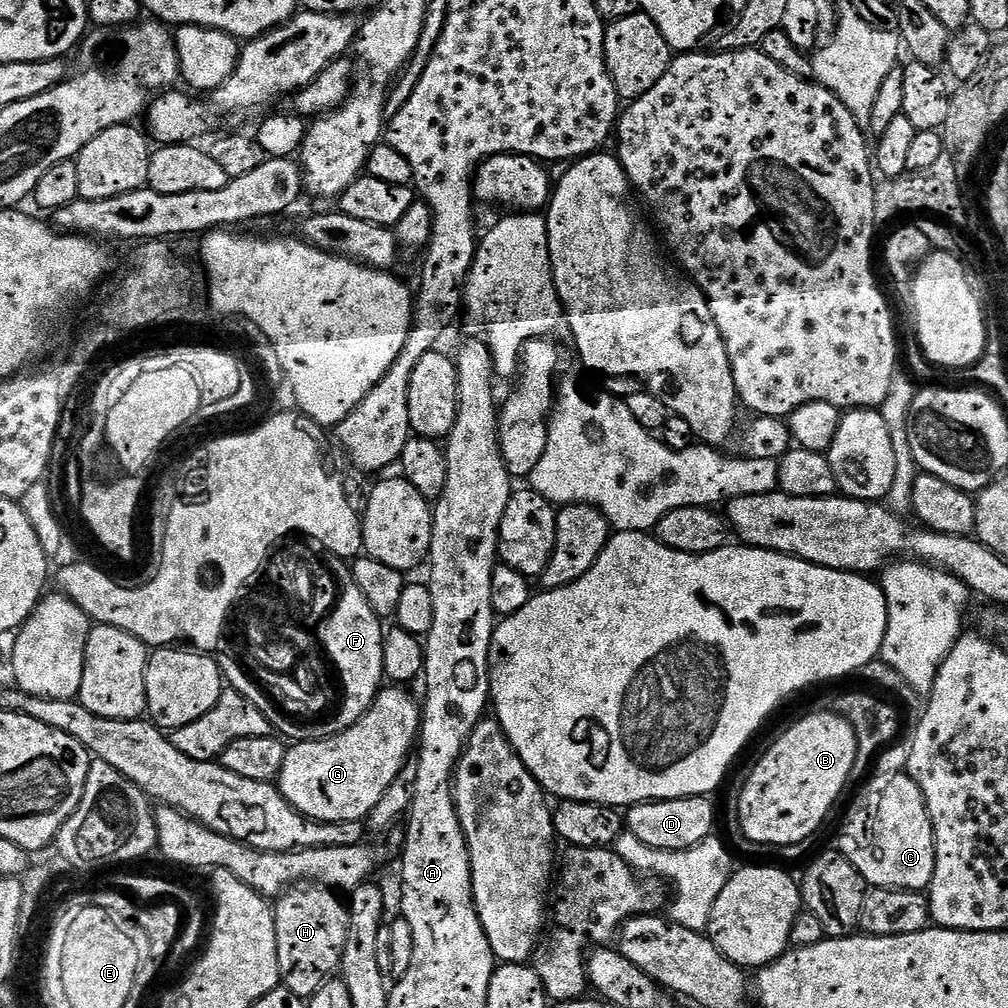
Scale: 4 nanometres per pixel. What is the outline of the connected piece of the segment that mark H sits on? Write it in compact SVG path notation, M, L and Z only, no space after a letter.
M305 882L289 888L275 901L280 979L283 987L294 994L310 998L341 971L351 914L349 905L339 898L333 889L323 884Z

